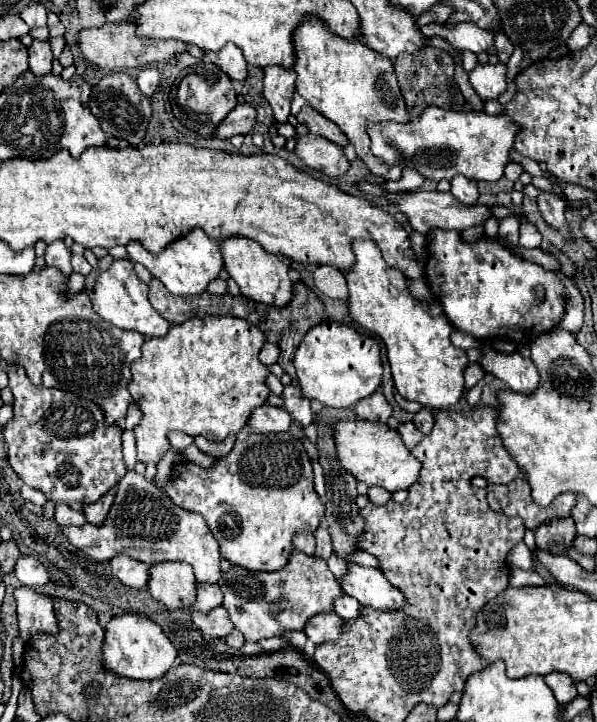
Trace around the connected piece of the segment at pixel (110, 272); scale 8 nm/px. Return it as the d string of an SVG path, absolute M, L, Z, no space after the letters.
M125 257L125 259L115 259L111 263L111 267L99 275L95 287L93 287L93 295L91 295L91 303L93 303L93 311L105 319L107 323L125 329L125 331L139 331L147 337L161 337L169 331L169 323L167 319L163 319L149 303L147 299L147 291L149 287L135 275L133 271L133 263Z

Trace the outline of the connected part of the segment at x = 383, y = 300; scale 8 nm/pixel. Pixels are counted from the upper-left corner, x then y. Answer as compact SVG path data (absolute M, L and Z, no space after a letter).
M357 239L351 249L355 263L345 271L349 317L359 327L379 335L385 343L395 389L407 401L417 401L425 407L443 409L455 405L465 391L463 369L469 361L465 351L453 347L449 341L449 333L453 331L451 323L445 317L427 315L423 303L409 291L407 277L387 267L375 243Z

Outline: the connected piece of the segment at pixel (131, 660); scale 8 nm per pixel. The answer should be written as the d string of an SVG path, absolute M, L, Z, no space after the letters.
M139 613L113 615L111 621L105 625L105 641L101 649L103 649L105 669L113 671L115 675L131 679L159 679L171 669L177 657L177 649L167 639L163 629L157 623L153 623L149 617Z

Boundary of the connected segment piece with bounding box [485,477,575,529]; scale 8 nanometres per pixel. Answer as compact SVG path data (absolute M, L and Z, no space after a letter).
M517 477L515 481L507 485L485 485L487 491L487 503L493 511L503 513L507 517L521 517L527 529L535 529L541 523L547 523L551 519L569 517L571 507L575 505L575 495L561 495L561 501L555 499L551 507L541 509L531 499L531 489L527 487L527 481L523 477Z

